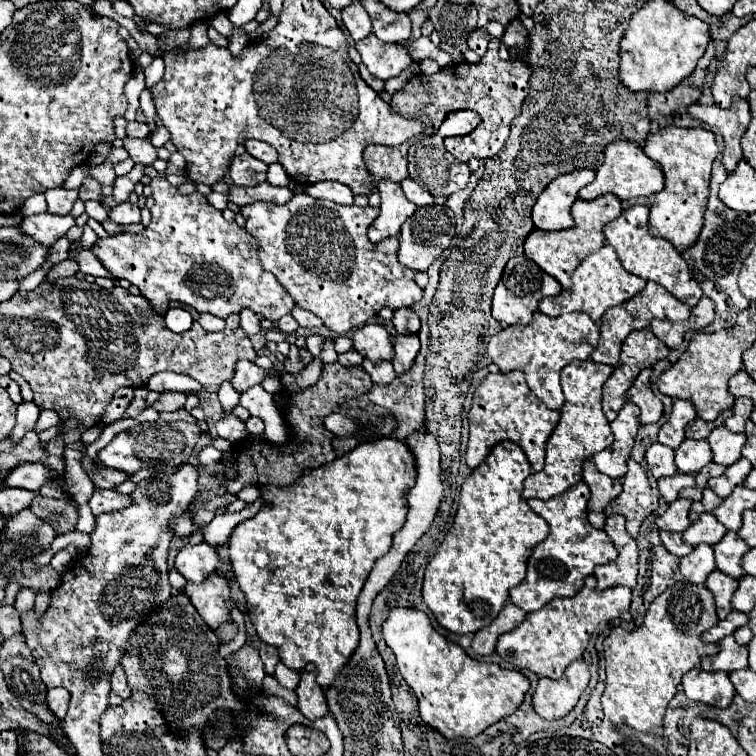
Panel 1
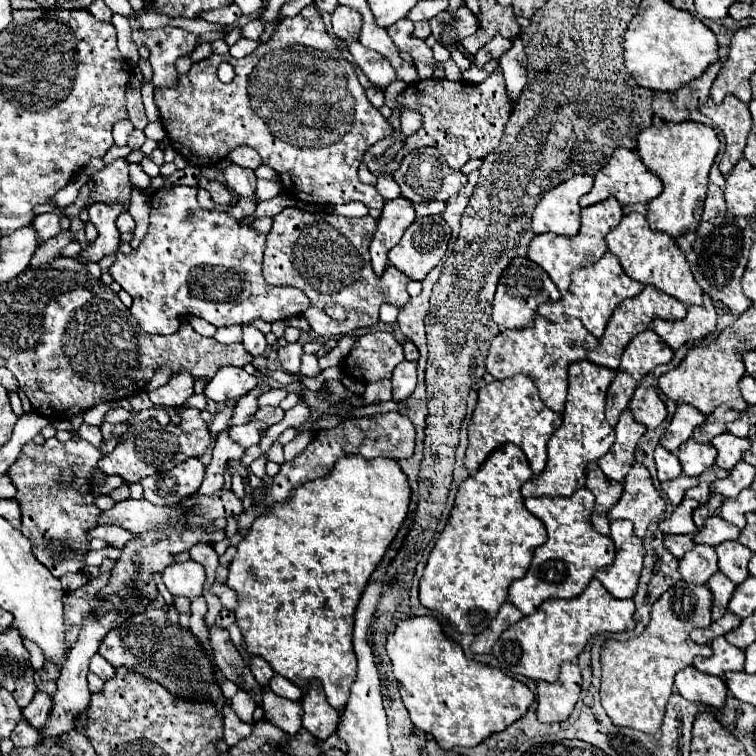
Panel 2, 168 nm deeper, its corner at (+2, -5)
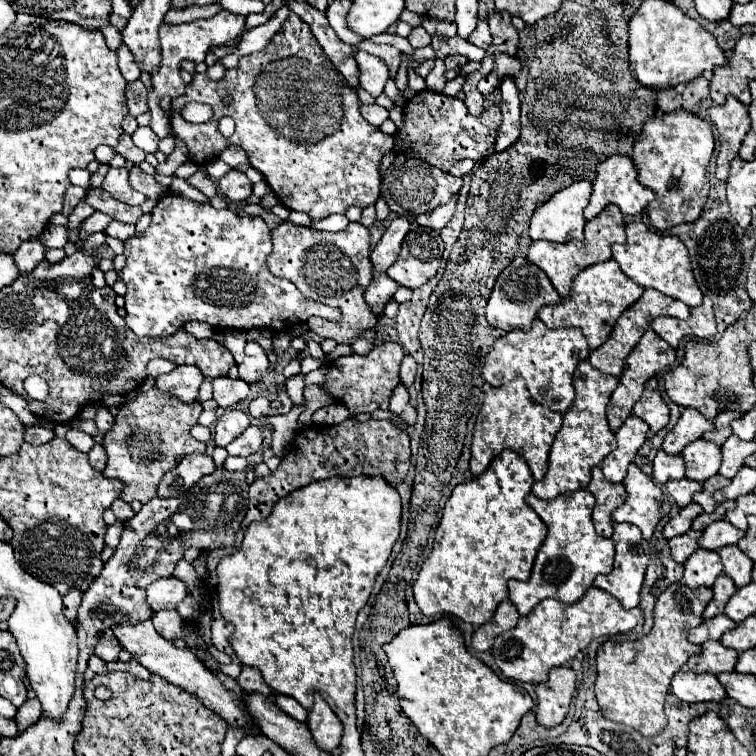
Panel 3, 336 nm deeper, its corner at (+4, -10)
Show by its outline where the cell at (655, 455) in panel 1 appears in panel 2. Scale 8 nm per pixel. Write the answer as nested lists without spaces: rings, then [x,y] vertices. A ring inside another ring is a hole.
[[[656,447],[654,451],[654,459],[656,459],[656,467],[658,467],[658,479],[660,481],[668,481],[668,479],[676,479],[678,475],[682,475],[682,467],[680,461],[674,453],[666,451],[664,447]]]

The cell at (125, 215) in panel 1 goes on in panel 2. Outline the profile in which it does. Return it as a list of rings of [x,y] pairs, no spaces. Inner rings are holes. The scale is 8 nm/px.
[[[128,211],[120,213],[118,219],[116,219],[116,227],[118,227],[120,233],[132,233],[134,231],[134,219],[132,219],[132,215]]]

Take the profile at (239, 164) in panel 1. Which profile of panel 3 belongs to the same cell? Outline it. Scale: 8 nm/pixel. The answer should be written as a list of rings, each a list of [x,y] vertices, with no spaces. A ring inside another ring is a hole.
[[[230,170],[220,178],[220,192],[232,202],[244,202],[252,194],[252,184],[240,170]]]

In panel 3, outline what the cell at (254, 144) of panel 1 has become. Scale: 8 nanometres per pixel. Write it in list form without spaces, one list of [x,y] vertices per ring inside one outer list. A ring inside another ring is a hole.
[[[228,146],[228,148],[220,154],[220,158],[222,158],[228,166],[232,166],[232,168],[236,168],[236,166],[250,166],[248,154],[246,154],[244,148],[240,148],[240,146]]]

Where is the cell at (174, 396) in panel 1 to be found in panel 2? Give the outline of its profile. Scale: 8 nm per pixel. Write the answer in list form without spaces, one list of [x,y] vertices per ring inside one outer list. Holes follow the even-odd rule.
[[[176,371],[166,385],[150,391],[148,397],[156,407],[180,407],[192,393],[194,377],[190,375],[190,371]]]

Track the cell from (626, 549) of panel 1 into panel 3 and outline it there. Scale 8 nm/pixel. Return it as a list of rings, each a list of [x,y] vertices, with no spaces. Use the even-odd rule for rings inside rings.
[[[614,524],[612,540],[616,544],[616,562],[610,574],[600,574],[594,580],[594,586],[610,592],[624,608],[638,606],[640,600],[640,588],[644,580],[644,572],[648,566],[648,542],[642,538],[640,530],[632,524]]]

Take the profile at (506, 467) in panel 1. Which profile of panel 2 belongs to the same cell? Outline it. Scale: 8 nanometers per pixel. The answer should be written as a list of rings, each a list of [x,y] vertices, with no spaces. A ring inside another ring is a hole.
[[[506,445],[508,449],[500,447],[498,451],[490,453],[482,467],[464,483],[460,483],[448,523],[440,533],[420,579],[420,603],[432,611],[442,613],[460,633],[482,633],[490,625],[500,605],[506,601],[510,583],[526,575],[536,547],[546,543],[544,523],[524,507],[520,493],[520,487],[532,477],[528,459],[518,445]]]

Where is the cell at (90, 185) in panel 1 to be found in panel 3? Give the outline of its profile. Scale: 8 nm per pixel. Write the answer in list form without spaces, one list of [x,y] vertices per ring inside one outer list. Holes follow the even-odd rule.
[[[70,186],[70,188],[66,190],[66,196],[64,196],[64,210],[62,210],[64,216],[68,216],[68,214],[76,208],[76,204],[84,200],[84,192],[86,192],[86,190],[80,188],[80,186]]]

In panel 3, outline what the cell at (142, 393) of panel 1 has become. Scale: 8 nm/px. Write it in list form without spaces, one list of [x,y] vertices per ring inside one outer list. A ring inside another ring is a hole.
[[[94,444],[92,450],[88,452],[88,460],[92,464],[92,468],[96,470],[102,470],[106,466],[106,450],[102,444]]]

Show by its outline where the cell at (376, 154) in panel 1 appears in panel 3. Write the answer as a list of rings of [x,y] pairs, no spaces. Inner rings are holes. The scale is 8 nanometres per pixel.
[[[422,90],[418,94],[414,94],[406,104],[404,104],[404,116],[402,116],[404,124],[402,128],[394,134],[394,152],[400,156],[414,156],[420,158],[444,172],[448,172],[456,162],[460,160],[474,160],[474,162],[482,162],[486,158],[486,154],[492,150],[496,134],[498,134],[498,126],[500,126],[500,108],[494,104],[490,108],[486,108],[480,116],[472,116],[466,108],[466,104],[454,96],[446,96],[442,92],[434,92],[434,90]]]

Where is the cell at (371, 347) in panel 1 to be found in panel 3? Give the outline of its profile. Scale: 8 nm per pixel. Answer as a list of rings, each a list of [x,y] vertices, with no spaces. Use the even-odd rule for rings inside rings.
[[[382,342],[382,344],[374,346],[372,352],[368,352],[366,356],[358,356],[358,354],[342,356],[342,358],[330,362],[324,388],[338,402],[348,406],[348,410],[352,414],[374,412],[378,408],[388,408],[388,400],[390,400],[392,388],[400,382],[398,370],[400,370],[402,358],[404,358],[402,346],[396,344],[396,342]]]

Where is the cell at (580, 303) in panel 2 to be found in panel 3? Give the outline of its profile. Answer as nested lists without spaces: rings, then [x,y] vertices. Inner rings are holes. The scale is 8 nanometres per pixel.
[[[606,260],[594,266],[588,266],[582,270],[574,282],[570,296],[562,300],[558,306],[548,306],[548,328],[566,328],[566,326],[576,326],[584,332],[590,350],[596,350],[606,342],[610,336],[618,316],[642,296],[644,288],[636,282],[632,282],[618,266],[616,260]]]

